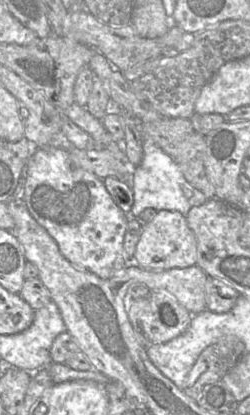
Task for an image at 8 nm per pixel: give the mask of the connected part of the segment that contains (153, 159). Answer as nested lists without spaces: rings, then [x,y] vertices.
[[[144,136],[142,148],[142,160],[137,166],[132,167],[131,172],[130,182],[134,202],[130,212],[127,213],[128,220],[132,217],[138,218],[146,208],[153,208],[156,211],[178,211],[186,216],[192,207],[200,206],[208,200],[200,190],[186,180],[179,165],[151,138]]]

